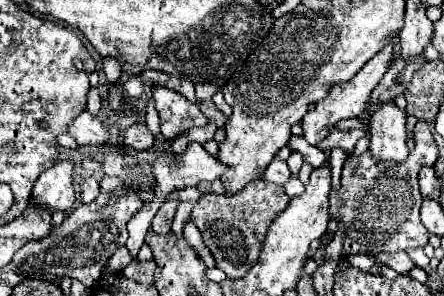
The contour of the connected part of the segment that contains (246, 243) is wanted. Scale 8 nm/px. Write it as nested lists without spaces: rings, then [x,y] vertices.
[[[252,181],[238,195],[206,195],[192,209],[192,223],[200,229],[204,245],[210,249],[216,267],[222,269],[230,279],[244,277],[256,263],[256,257],[266,239],[268,227],[288,207],[288,197],[282,185],[270,181]]]

